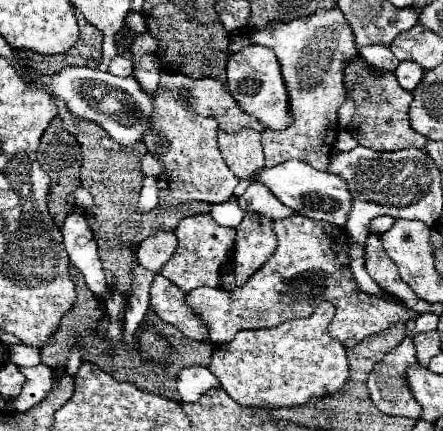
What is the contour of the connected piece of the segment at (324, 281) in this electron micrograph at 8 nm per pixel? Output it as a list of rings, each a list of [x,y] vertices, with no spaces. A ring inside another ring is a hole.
[[[300,214],[274,220],[272,228],[278,238],[276,252],[242,288],[236,288],[234,292],[222,288],[196,288],[188,292],[188,306],[194,308],[196,316],[208,326],[214,344],[230,342],[240,330],[272,328],[286,320],[308,318],[320,302],[332,302],[336,306],[328,332],[346,348],[352,348],[364,338],[398,322],[416,320],[420,316],[418,312],[408,310],[400,300],[386,300],[360,292],[350,270],[350,238],[342,228],[322,220],[302,218]]]

